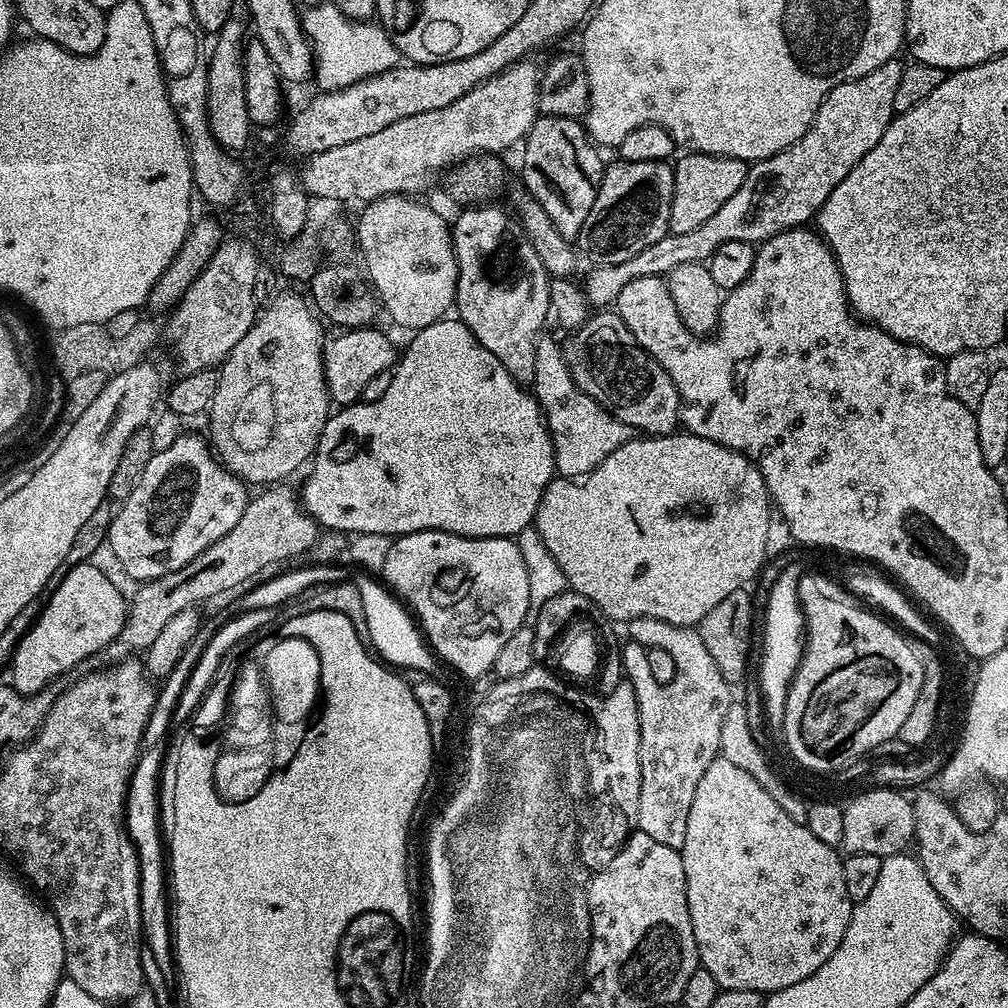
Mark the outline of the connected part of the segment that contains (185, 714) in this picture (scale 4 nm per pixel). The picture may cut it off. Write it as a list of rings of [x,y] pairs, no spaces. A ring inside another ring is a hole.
[[[348,578],[336,582],[326,582],[324,585],[307,586],[306,590],[299,591],[298,594],[282,604],[278,608],[278,612],[275,608],[239,611],[236,613],[236,616],[230,618],[214,634],[213,638],[210,639],[209,645],[202,650],[202,656],[199,658],[198,664],[194,666],[193,673],[190,674],[188,681],[185,683],[185,688],[182,690],[176,709],[173,710],[171,727],[173,729],[180,727],[180,729],[183,729],[191,721],[193,714],[196,713],[200,704],[204,701],[204,696],[210,691],[212,683],[216,679],[216,672],[220,669],[220,664],[224,660],[224,655],[230,649],[243,644],[245,640],[253,639],[261,630],[267,629],[264,628],[267,624],[273,623],[272,625],[275,625],[277,623],[276,615],[278,614],[280,614],[279,619],[285,621],[298,618],[302,614],[314,614],[317,610],[330,610],[338,614],[346,614],[346,618],[350,618],[350,626],[354,626],[358,638],[365,642],[370,640],[371,636],[366,622],[365,605],[362,602],[362,596],[359,594],[359,586]]]

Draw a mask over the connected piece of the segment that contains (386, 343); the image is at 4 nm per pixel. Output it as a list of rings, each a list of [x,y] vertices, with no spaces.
[[[376,326],[344,330],[336,335],[340,336],[334,337],[333,340],[331,337],[324,349],[324,381],[328,383],[328,395],[331,403],[336,406],[347,406],[357,403],[363,397],[366,386],[370,383],[370,378],[389,371],[397,363],[398,348],[396,352],[391,338],[386,333],[379,332]]]

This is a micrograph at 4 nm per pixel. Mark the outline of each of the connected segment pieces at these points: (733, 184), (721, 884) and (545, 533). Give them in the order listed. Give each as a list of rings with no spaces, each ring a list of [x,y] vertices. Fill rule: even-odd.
[[[688,152],[682,156],[674,164],[674,198],[668,223],[668,231],[674,234],[690,234],[690,230],[698,230],[698,226],[702,226],[706,218],[711,218],[722,207],[722,202],[742,186],[749,170],[749,165],[738,158],[711,156],[705,152]]]
[[[718,758],[706,766],[706,774],[702,774],[702,782],[698,782],[694,790],[694,802],[690,802],[690,818],[686,818],[686,842],[678,851],[686,870],[686,898],[690,922],[694,926],[694,942],[700,955],[700,967],[710,970],[710,975],[721,990],[754,990],[761,994],[786,990],[786,986],[794,986],[794,982],[802,982],[802,978],[810,978],[814,970],[818,970],[818,966],[822,966],[822,962],[826,962],[826,958],[838,950],[854,907],[850,894],[846,894],[846,882],[842,879],[844,861],[841,853],[833,845],[814,838],[807,824],[799,824],[790,818],[790,814],[786,814],[786,810],[774,802],[771,794],[754,778],[750,778],[746,770],[734,766],[734,762]]]
[[[647,434],[641,435],[639,438],[628,440],[622,446],[618,446],[618,450],[614,450],[614,454],[610,454],[607,458],[599,464],[593,472],[589,472],[583,478],[553,478],[546,486],[546,490],[542,494],[542,498],[538,502],[538,510],[536,511],[536,518],[534,527],[538,530],[538,534],[542,538],[542,542],[546,542],[546,548],[550,550],[550,554],[554,554],[554,560],[558,562],[558,566],[562,566],[562,574],[566,574],[568,579],[568,588],[573,592],[582,594],[590,601],[597,609],[600,608],[612,620],[626,620],[625,622],[633,622],[642,618],[662,619],[664,622],[673,623],[678,627],[693,627],[699,625],[702,618],[706,618],[706,614],[710,614],[710,610],[714,610],[714,606],[718,606],[718,602],[722,602],[722,598],[726,598],[730,594],[741,591],[745,586],[751,585],[757,579],[761,568],[765,564],[766,557],[769,555],[768,550],[768,508],[770,509],[770,497],[768,494],[768,487],[764,481],[764,475],[760,472],[760,467],[756,465],[753,460],[743,456],[740,452],[736,452],[733,448],[722,446],[718,442],[710,442],[701,436],[693,436],[691,434],[669,434],[667,436],[649,436]]]

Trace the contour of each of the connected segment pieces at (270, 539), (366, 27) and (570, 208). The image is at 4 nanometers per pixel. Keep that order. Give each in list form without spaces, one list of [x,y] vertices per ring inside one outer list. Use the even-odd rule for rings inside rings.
[[[277,482],[249,499],[242,518],[230,534],[218,538],[214,546],[202,550],[186,566],[176,572],[166,574],[157,580],[145,580],[133,596],[130,596],[128,617],[124,619],[122,630],[114,642],[106,645],[102,653],[105,665],[111,666],[143,653],[158,638],[158,633],[182,610],[196,608],[239,584],[247,585],[255,581],[263,568],[278,564],[290,556],[311,553],[318,539],[318,525],[304,510],[298,499],[298,492],[291,488],[291,483]],[[247,580],[250,580],[247,582]],[[137,652],[137,653],[136,653]]]
[[[331,2],[303,9],[302,23],[312,46],[314,81],[316,80],[320,87],[317,89],[321,93],[337,92],[339,88],[345,88],[374,74],[382,74],[397,67],[401,59],[400,51],[383,26],[367,20],[351,20]]]
[[[537,115],[534,126],[525,139],[525,165],[518,171],[523,187],[546,210],[550,222],[558,226],[558,234],[575,241],[582,230],[582,222],[594,206],[600,179],[604,176],[605,161],[600,161],[601,149],[597,147],[588,129],[579,119],[571,116]]]

